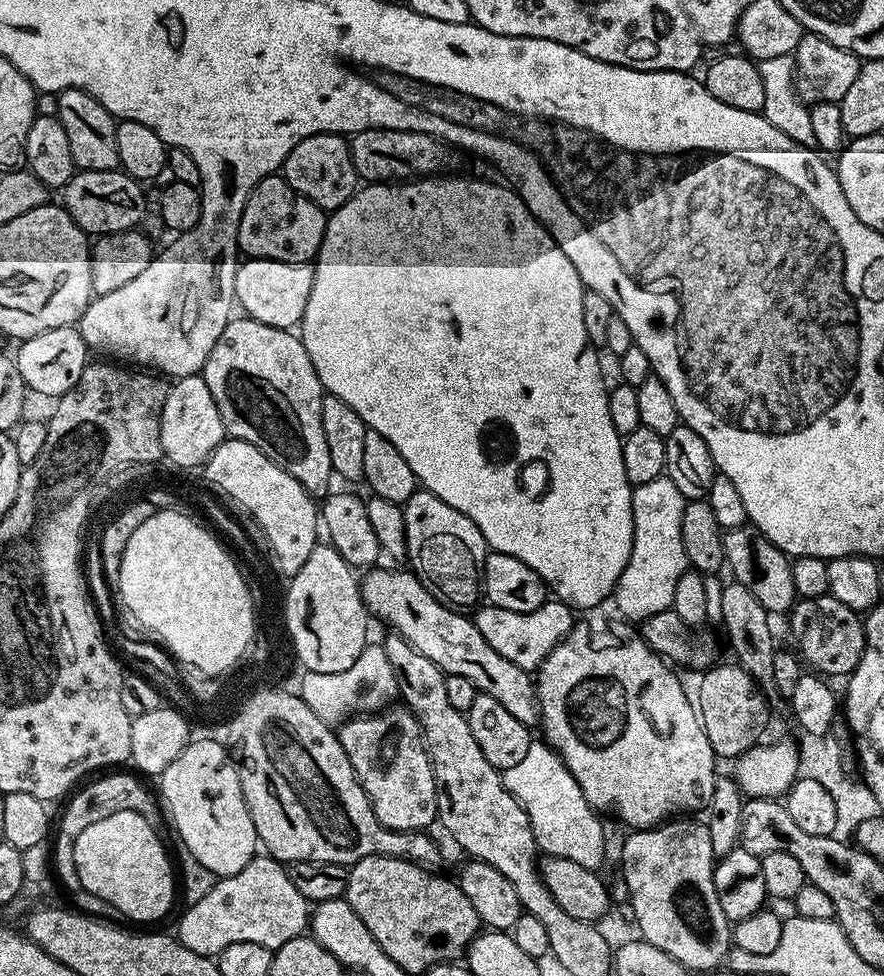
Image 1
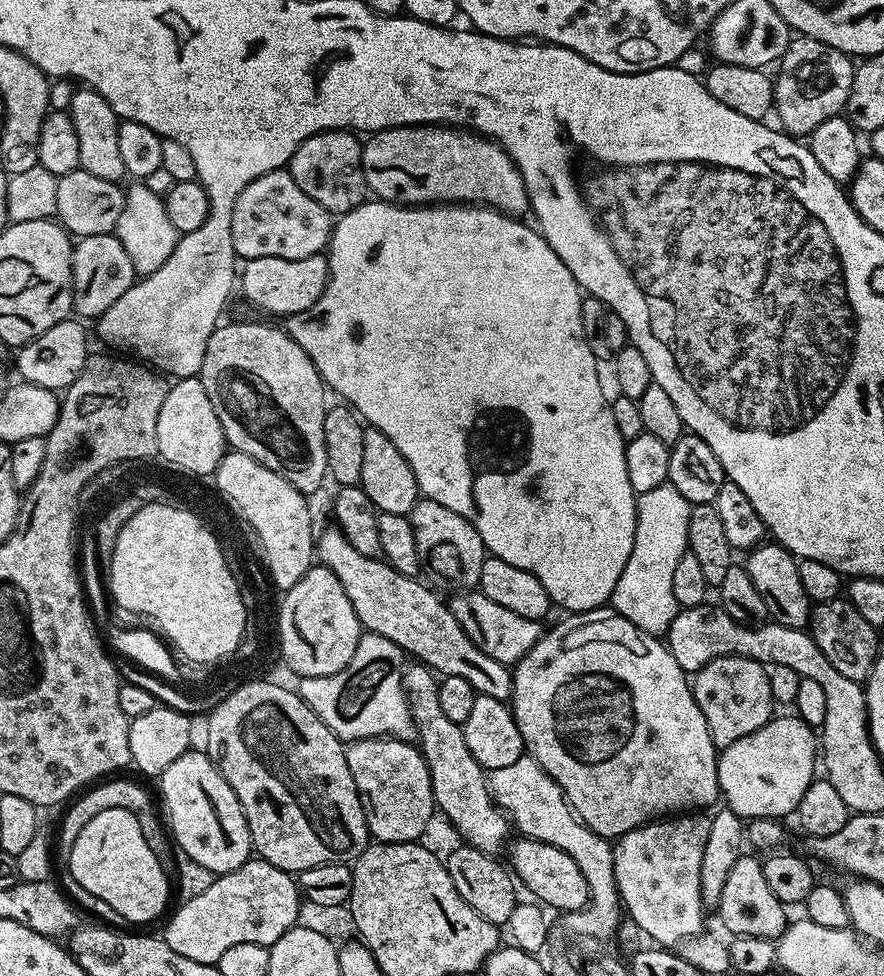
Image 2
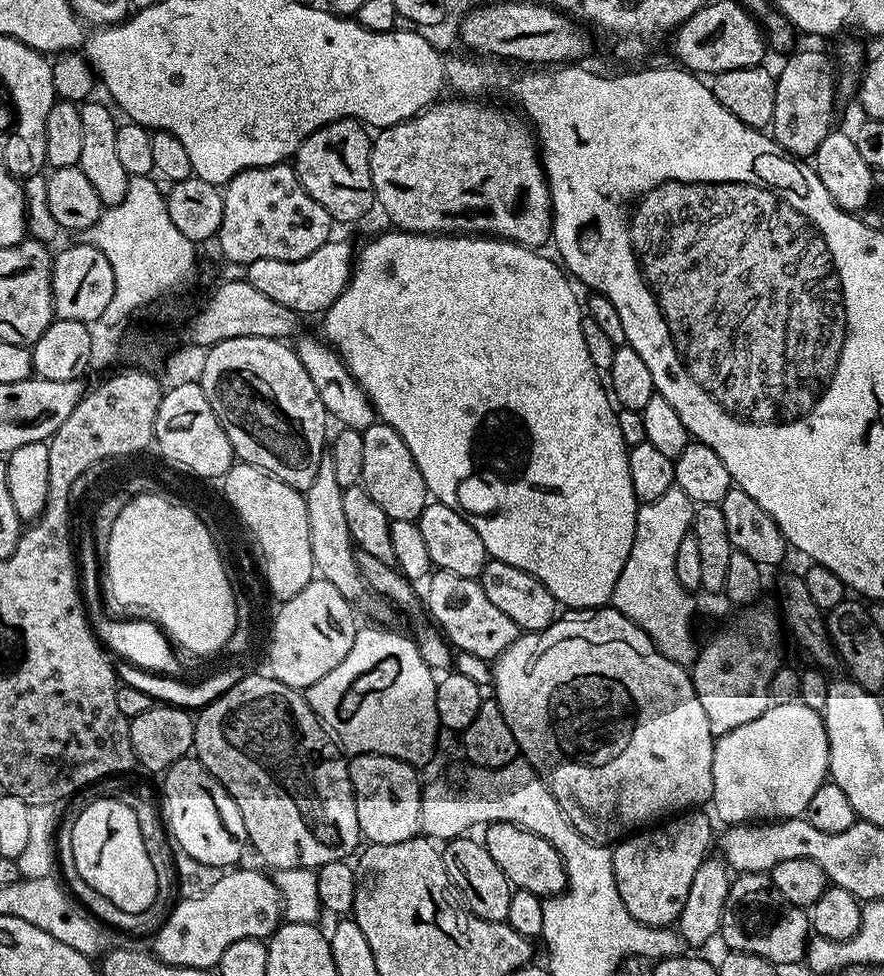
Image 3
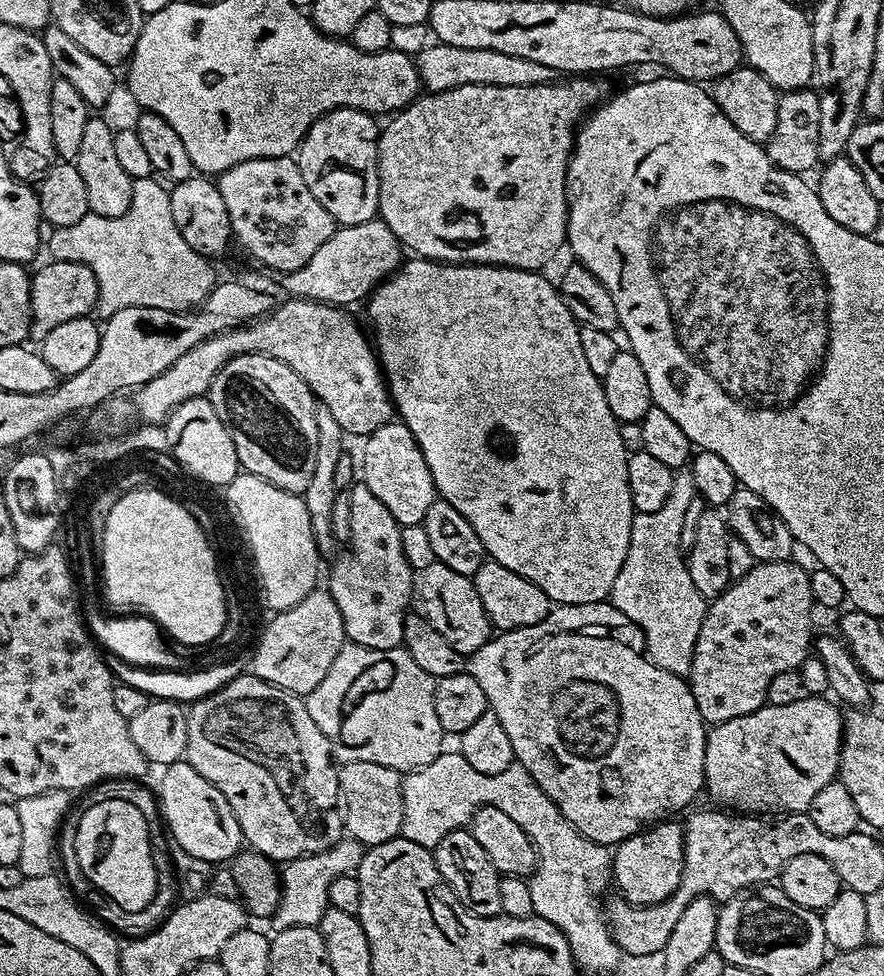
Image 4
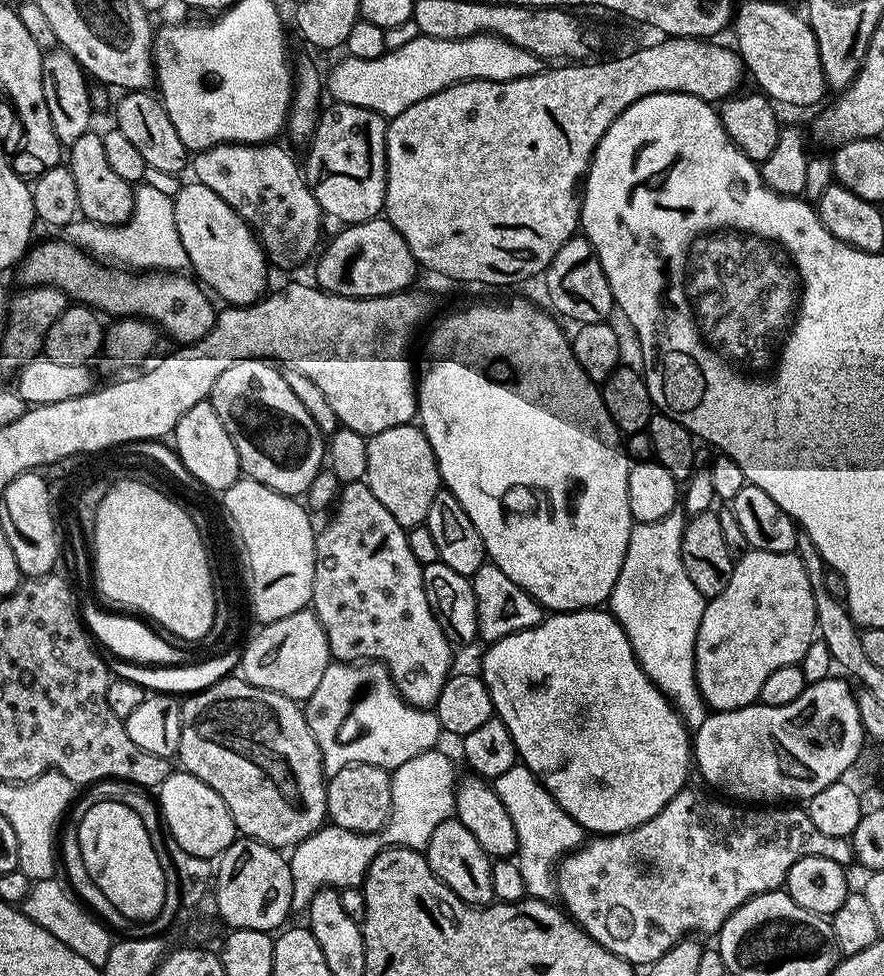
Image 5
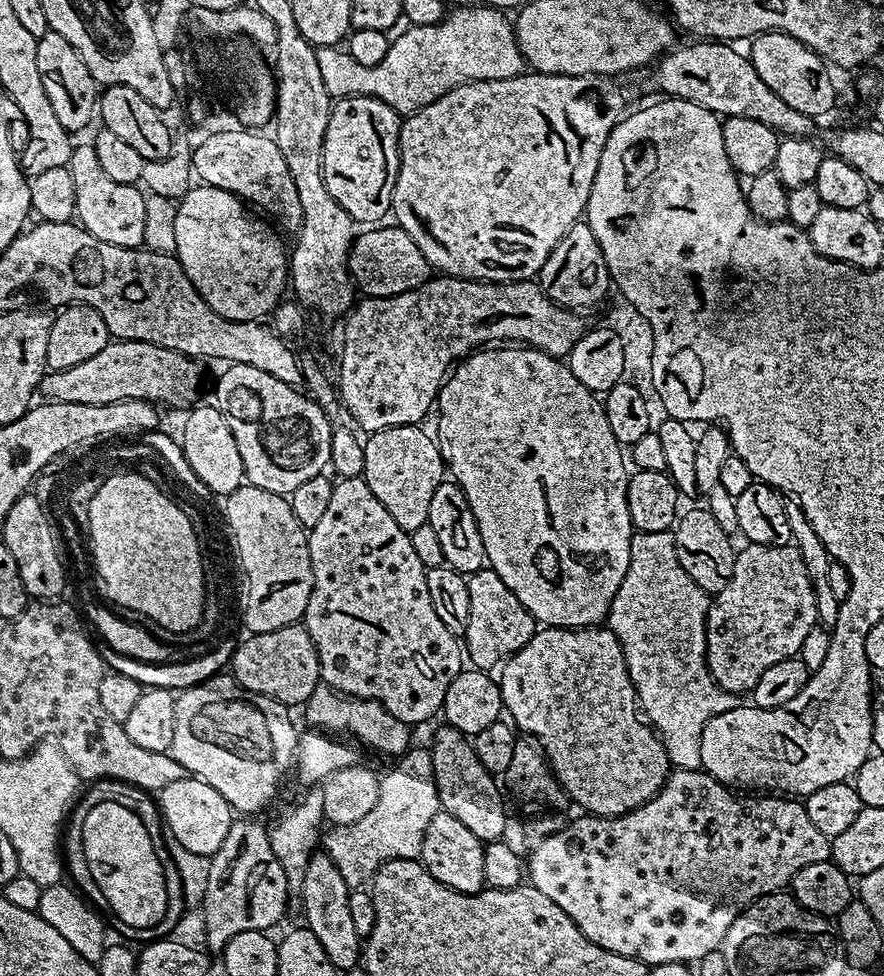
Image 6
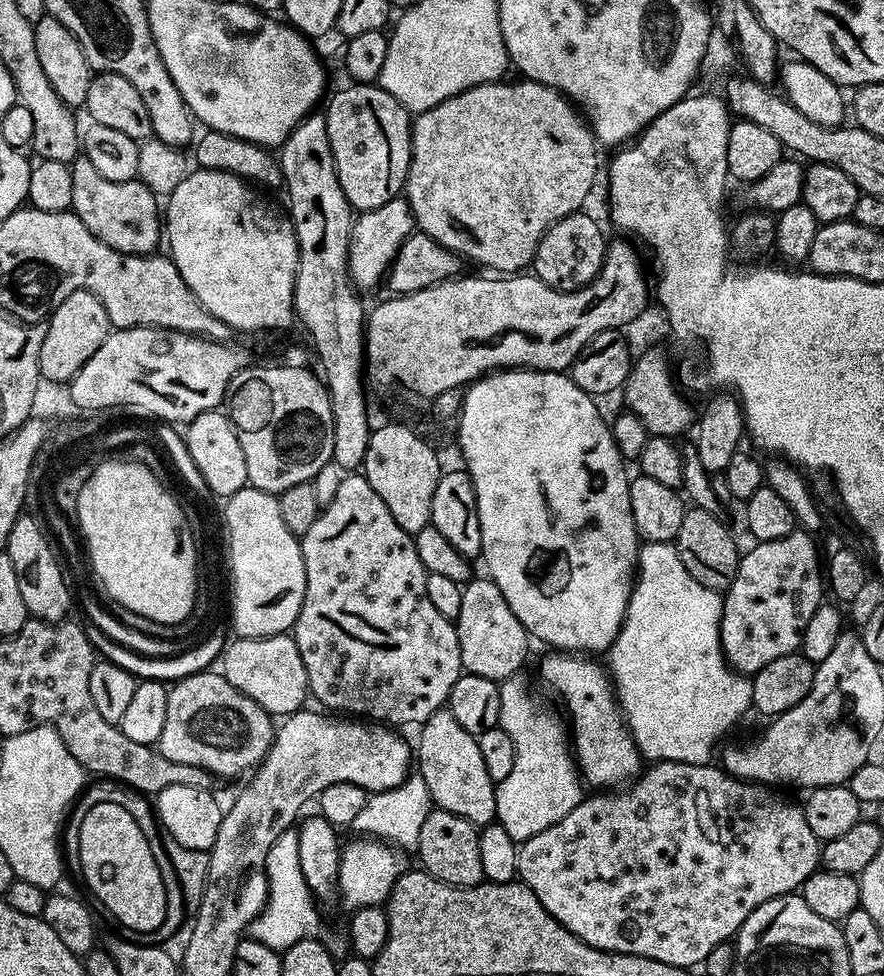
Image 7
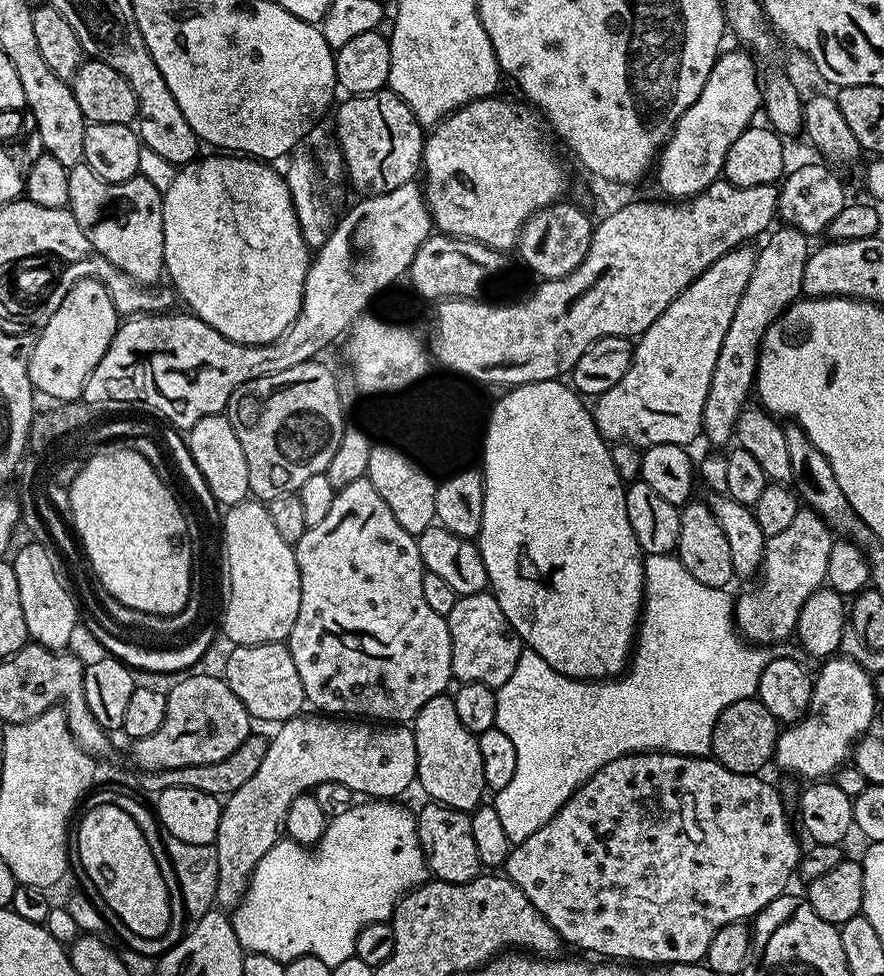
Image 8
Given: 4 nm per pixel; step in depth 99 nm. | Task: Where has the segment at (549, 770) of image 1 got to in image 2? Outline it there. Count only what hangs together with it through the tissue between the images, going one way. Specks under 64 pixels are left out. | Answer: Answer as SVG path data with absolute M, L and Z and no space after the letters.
M527 754L522 755L518 758L518 762L513 762L510 766L502 766L502 770L494 770L493 772L487 773L488 777L488 791L492 793L492 798L495 800L496 805L499 806L503 812L507 815L509 821L514 825L515 831L517 828L517 833L520 836L529 836L532 840L537 840L538 842L546 842L550 846L558 846L562 850L566 850L566 854L570 854L570 858L574 858L574 862L578 862L578 870L582 870L582 878L586 878L588 883L588 904L577 912L565 912L559 918L560 921L555 921L554 924L554 936L560 940L608 940L616 932L616 927L620 924L620 916L622 920L622 905L620 902L620 892L616 888L616 879L614 878L614 854L612 853L612 844L609 843L605 837L599 836L594 830L590 830L586 827L583 822L581 822L579 816L577 816L576 811L568 805L568 799L564 797L564 791L558 786L558 782L554 782L554 778L550 778L550 774L546 774L546 770L542 768L540 763L536 761L533 756Z

